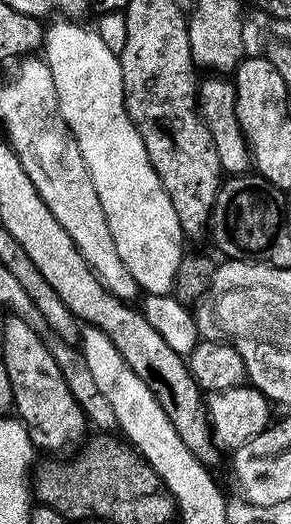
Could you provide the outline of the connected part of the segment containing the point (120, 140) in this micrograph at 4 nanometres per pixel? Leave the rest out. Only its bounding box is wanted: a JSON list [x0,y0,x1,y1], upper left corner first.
[44,21,184,295]

